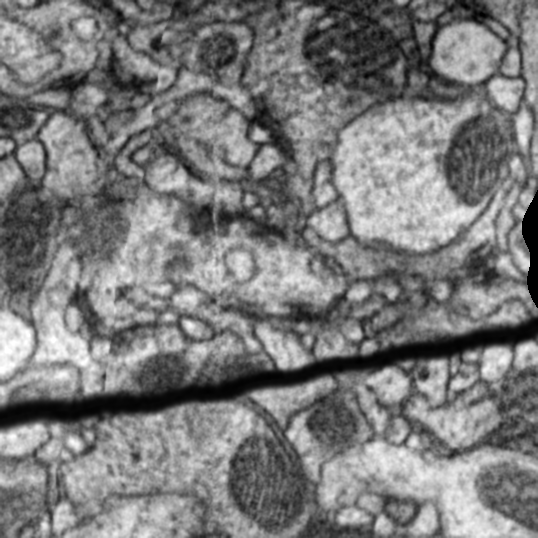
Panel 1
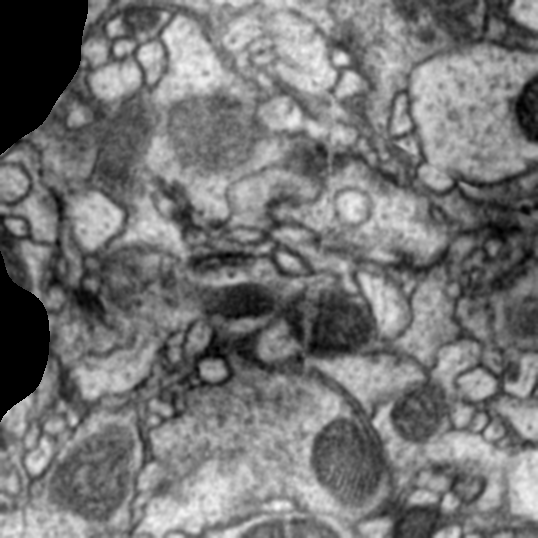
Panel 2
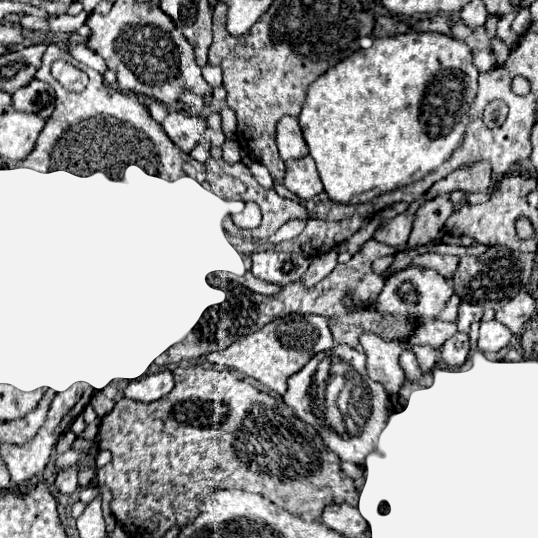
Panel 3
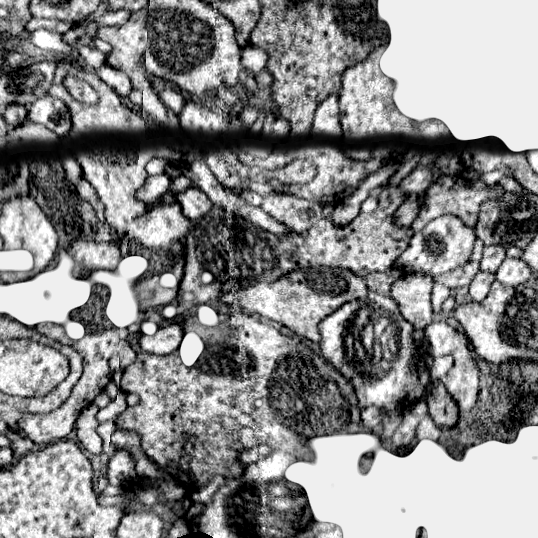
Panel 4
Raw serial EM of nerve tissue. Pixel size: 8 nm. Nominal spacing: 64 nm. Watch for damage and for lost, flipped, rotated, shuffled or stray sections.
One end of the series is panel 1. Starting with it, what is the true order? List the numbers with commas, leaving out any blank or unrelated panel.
1, 2, 4, 3

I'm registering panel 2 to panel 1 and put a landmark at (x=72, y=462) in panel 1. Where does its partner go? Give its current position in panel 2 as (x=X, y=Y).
(x=161, y=426)

